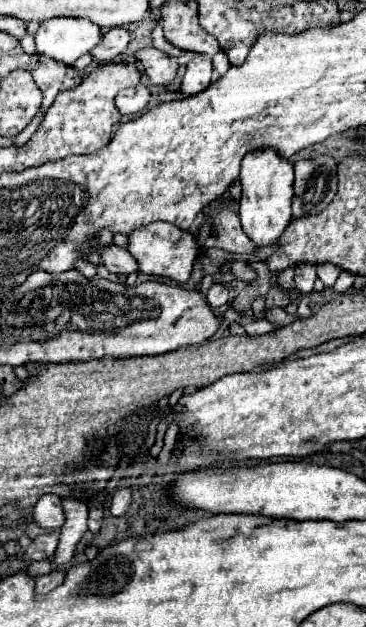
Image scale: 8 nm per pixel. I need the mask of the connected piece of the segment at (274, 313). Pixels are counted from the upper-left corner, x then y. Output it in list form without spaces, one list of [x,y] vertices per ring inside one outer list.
[[[270,308],[268,312],[266,312],[266,320],[270,320],[272,324],[276,324],[276,326],[284,326],[284,324],[290,324],[292,320],[296,320],[296,316],[294,314],[288,314],[288,312],[284,312],[282,308]]]

